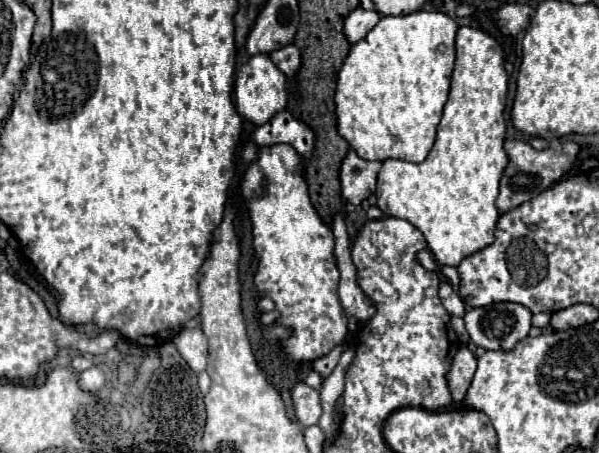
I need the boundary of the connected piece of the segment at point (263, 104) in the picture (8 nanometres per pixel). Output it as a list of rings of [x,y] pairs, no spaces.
[[[269,55],[251,57],[245,65],[237,69],[237,77],[235,77],[235,105],[239,115],[255,125],[267,123],[275,113],[285,109],[285,103],[287,103],[285,83],[287,83],[287,77],[275,67]]]

